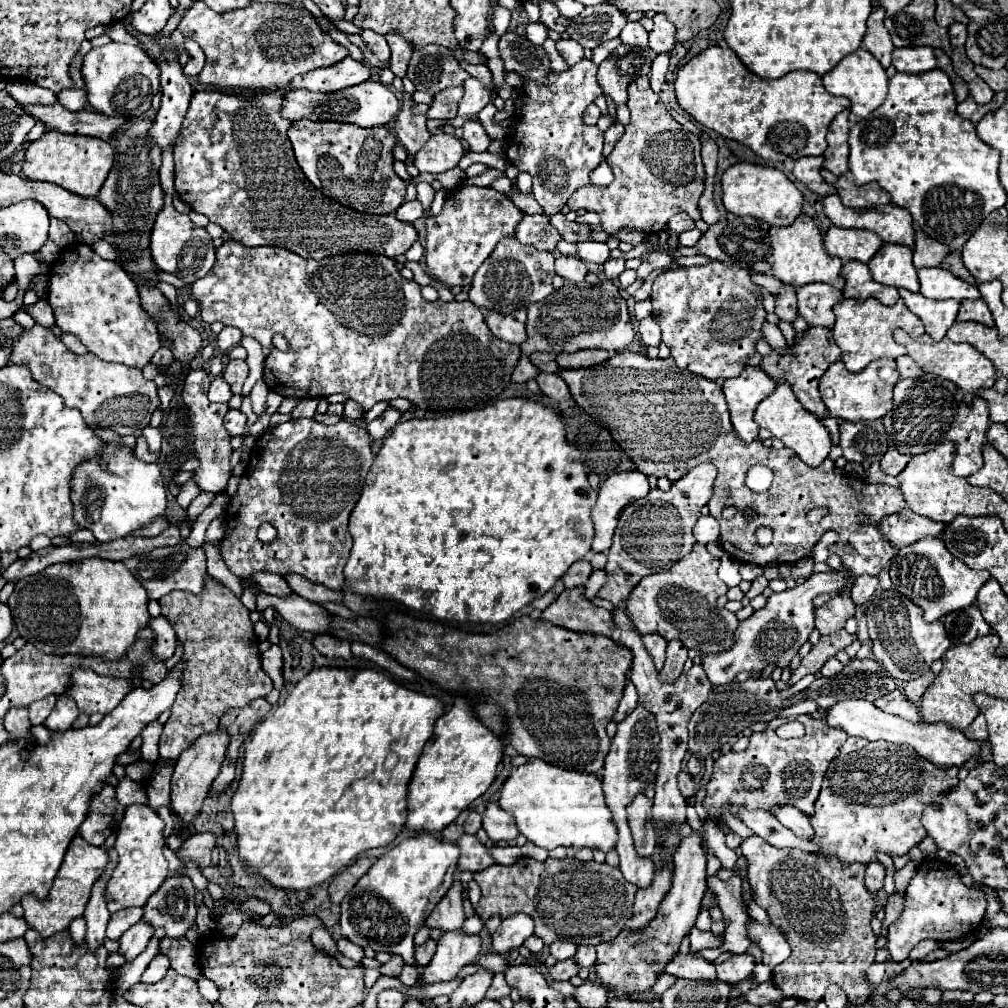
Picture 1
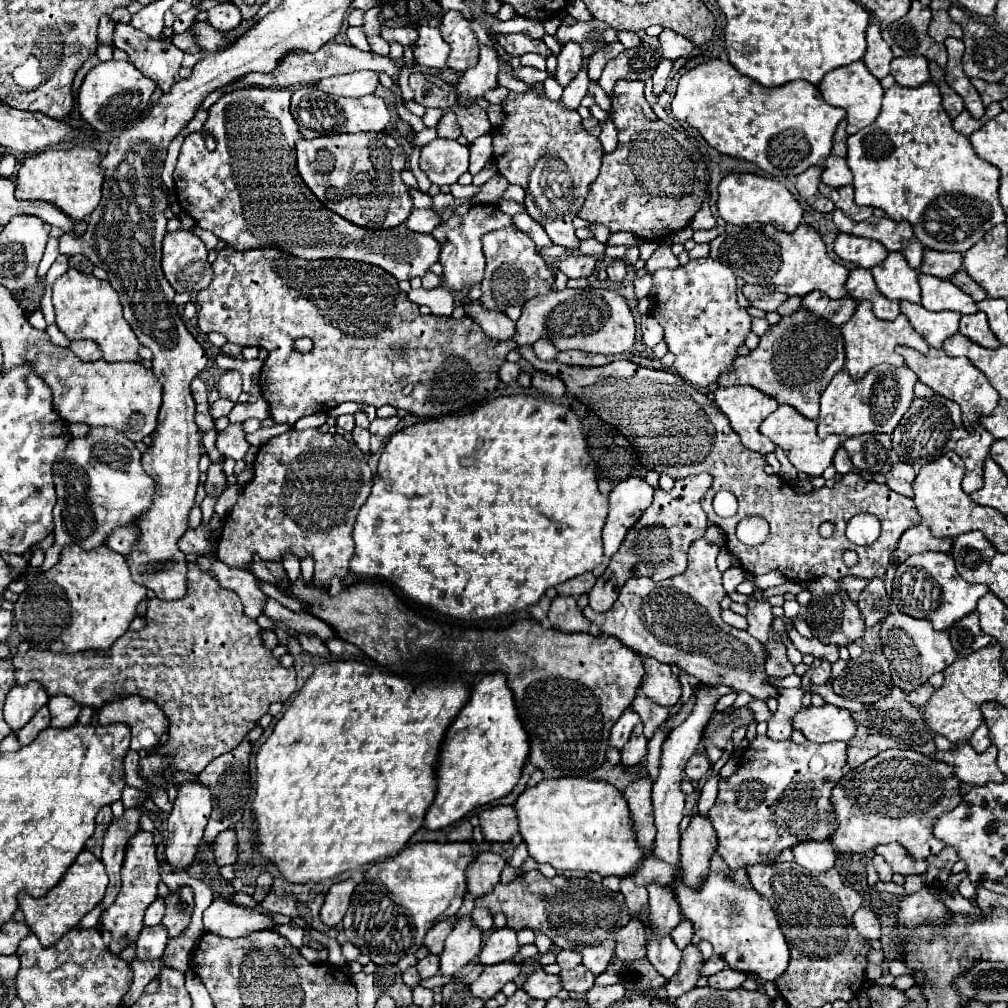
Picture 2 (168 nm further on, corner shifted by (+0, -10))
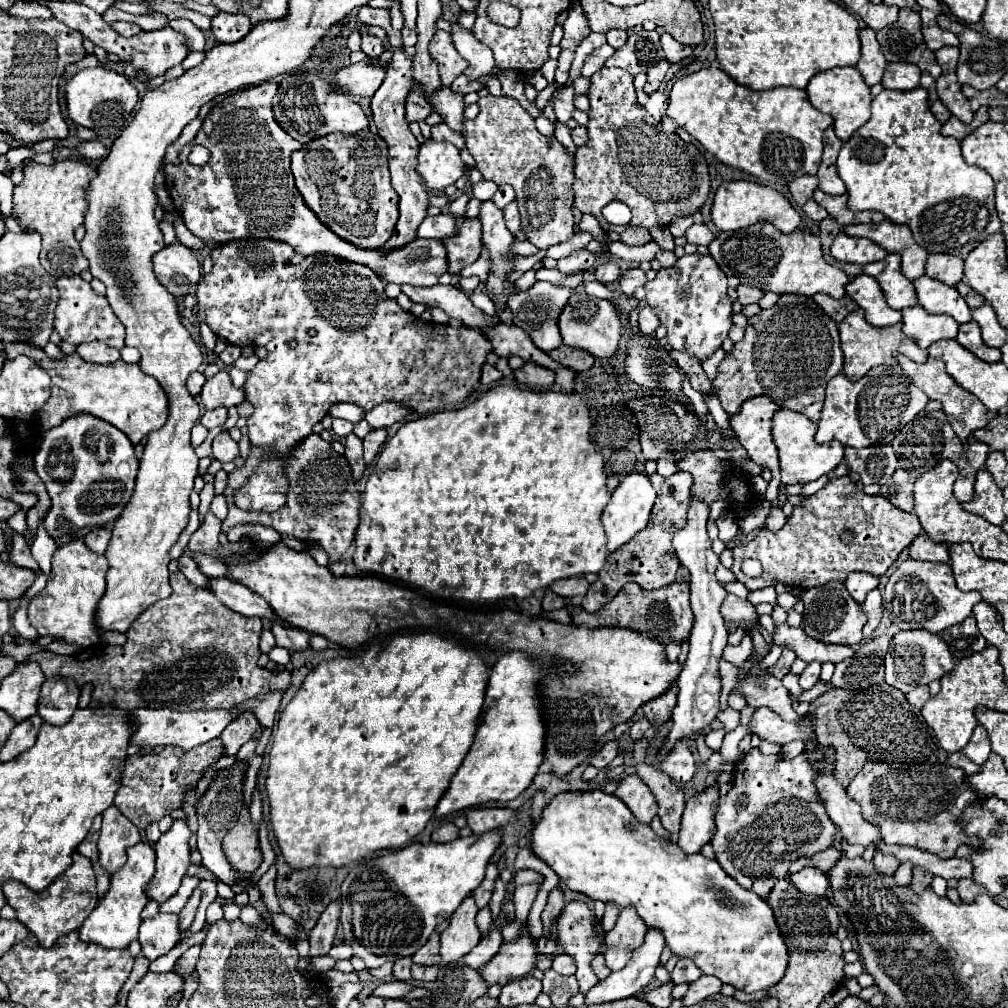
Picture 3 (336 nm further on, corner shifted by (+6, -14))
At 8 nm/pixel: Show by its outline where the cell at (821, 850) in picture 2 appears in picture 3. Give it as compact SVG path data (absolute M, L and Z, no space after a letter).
M808 865L802 871L792 873L790 879L794 879L794 885L804 893L812 893L812 895L818 895L818 897L824 897L828 893L826 875L816 867Z

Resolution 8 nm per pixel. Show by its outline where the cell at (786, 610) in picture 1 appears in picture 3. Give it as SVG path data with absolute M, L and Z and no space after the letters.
M850 573L848 579L844 581L848 593L852 595L852 599L856 599L856 603L862 603L866 593L876 589L878 585L878 577L870 575L870 573Z

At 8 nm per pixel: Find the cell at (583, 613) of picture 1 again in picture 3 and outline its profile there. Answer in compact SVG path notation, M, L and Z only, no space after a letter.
M546 591L544 601L542 601L542 609L544 611L554 611L554 609L562 609L566 605L566 599L562 599L560 595L554 595L552 591Z

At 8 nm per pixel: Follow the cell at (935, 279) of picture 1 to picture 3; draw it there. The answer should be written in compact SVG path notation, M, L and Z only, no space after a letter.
M922 275L918 281L914 281L914 287L918 303L928 313L944 313L954 317L958 323L968 323L972 319L972 311L962 299L962 295L956 291L956 287L934 281L928 275Z

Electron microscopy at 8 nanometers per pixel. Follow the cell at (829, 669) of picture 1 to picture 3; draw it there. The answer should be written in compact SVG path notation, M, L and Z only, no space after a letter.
M812 661L812 663L804 669L804 673L800 675L800 687L802 687L802 689L812 689L818 679L820 679L820 663L818 663L818 661Z

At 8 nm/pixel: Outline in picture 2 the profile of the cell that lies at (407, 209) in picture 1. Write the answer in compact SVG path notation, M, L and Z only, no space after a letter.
M414 209L406 221L410 231L416 233L432 233L436 225L442 223L442 217L436 211L426 211L426 209Z

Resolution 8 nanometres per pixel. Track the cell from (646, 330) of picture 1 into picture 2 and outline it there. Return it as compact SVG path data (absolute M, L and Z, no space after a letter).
M642 315L640 317L640 329L642 329L644 343L648 347L654 347L654 345L658 345L664 339L664 331L662 331L660 323L652 315Z

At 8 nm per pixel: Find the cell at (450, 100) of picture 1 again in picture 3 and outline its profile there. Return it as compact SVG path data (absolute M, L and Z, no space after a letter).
M438 123L438 125L434 125L430 137L432 137L434 141L448 141L448 143L456 145L458 149L464 147L464 139L462 139L462 135L456 133L456 131L452 131L446 123Z

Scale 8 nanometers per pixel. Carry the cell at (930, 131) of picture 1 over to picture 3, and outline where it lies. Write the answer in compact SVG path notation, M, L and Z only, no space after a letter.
M918 87L912 91L888 91L872 99L870 121L846 141L838 155L838 175L846 183L848 207L852 211L880 211L898 225L908 225L916 243L928 253L948 253L966 257L980 241L1000 231L1000 219L994 209L994 181L974 165L968 165L954 137L940 133L942 123L934 119L928 107L928 91Z

